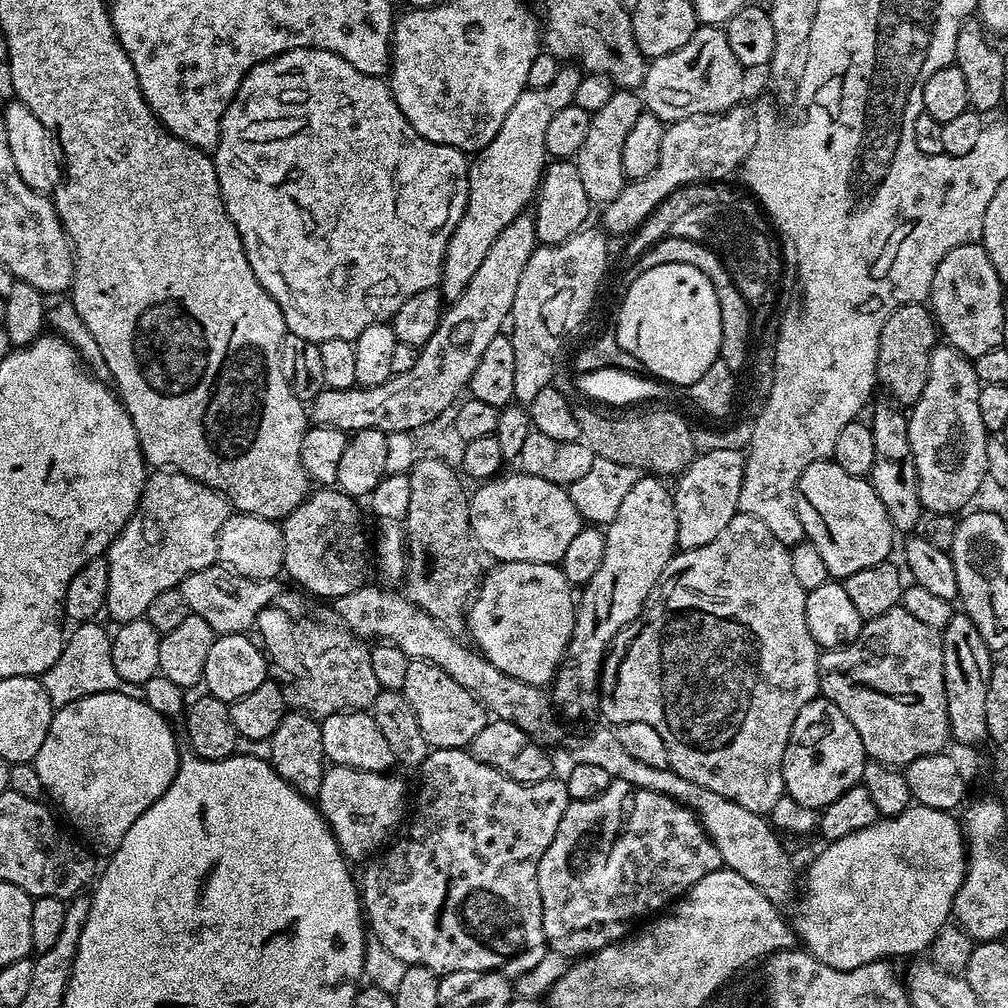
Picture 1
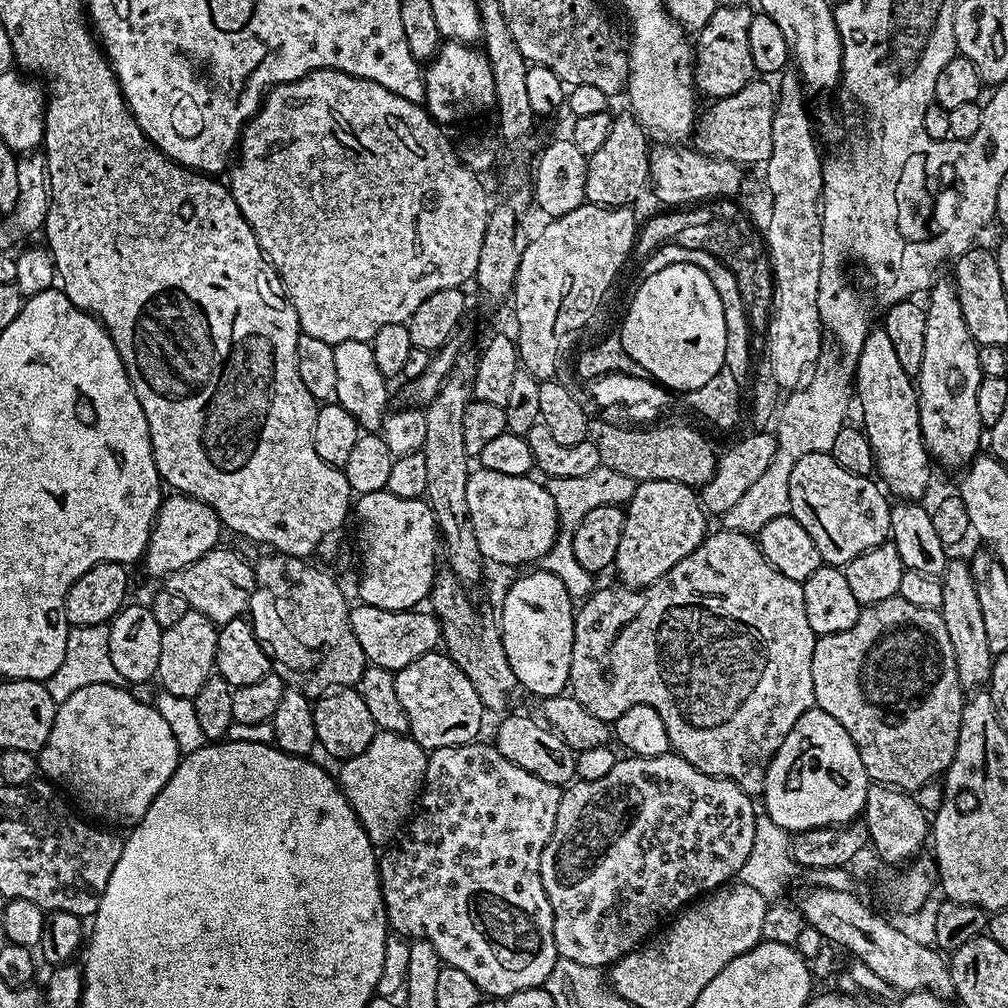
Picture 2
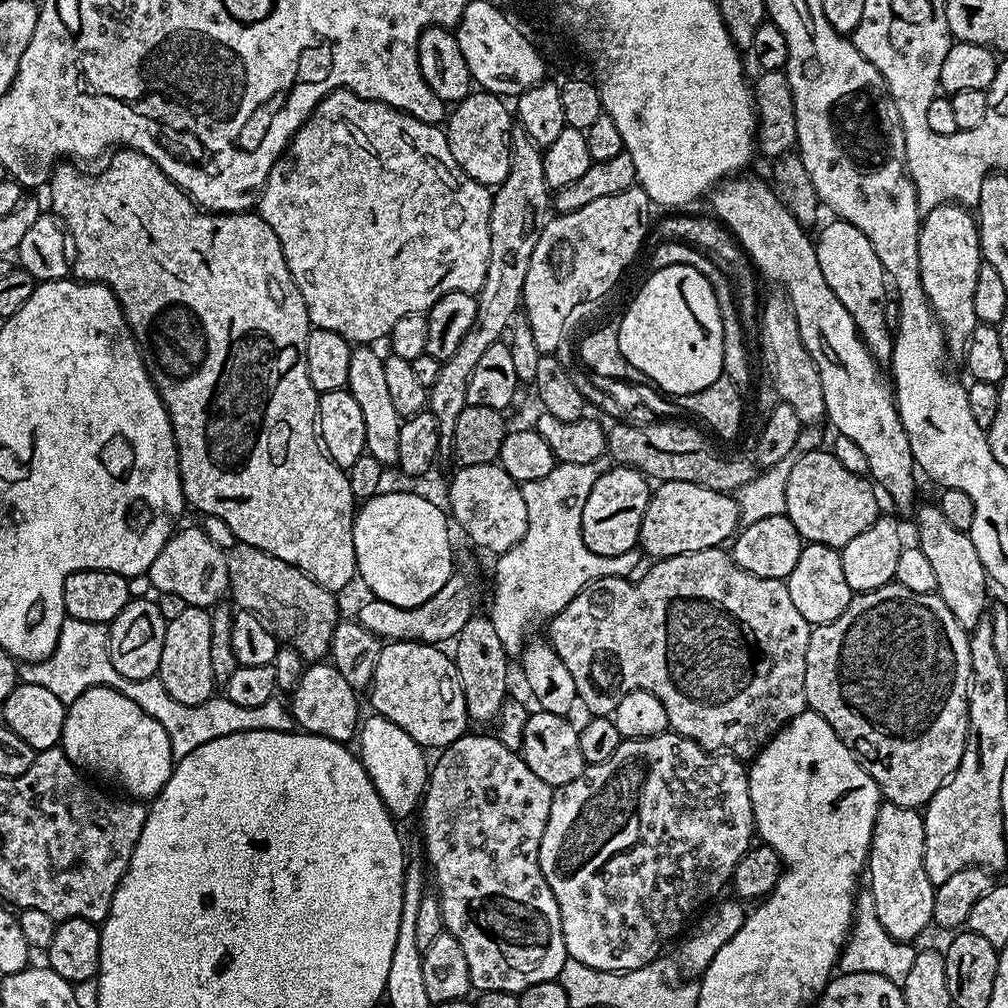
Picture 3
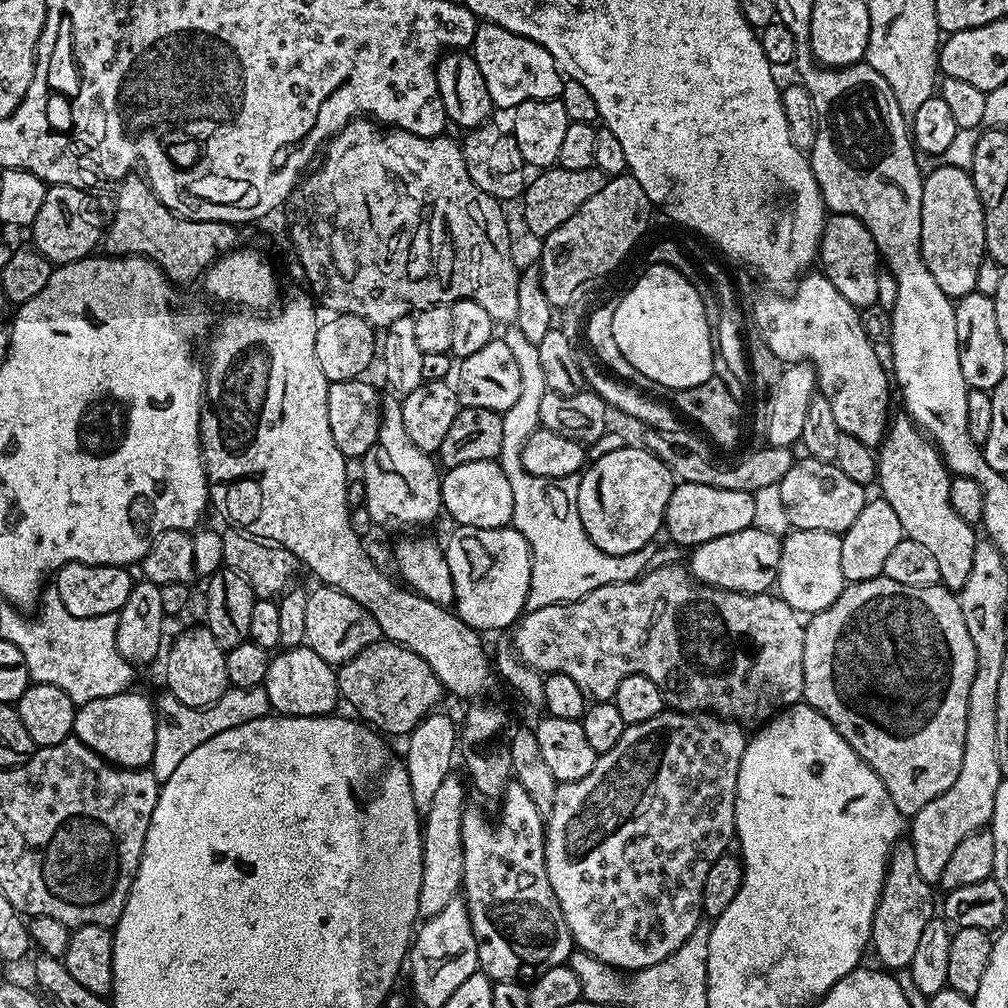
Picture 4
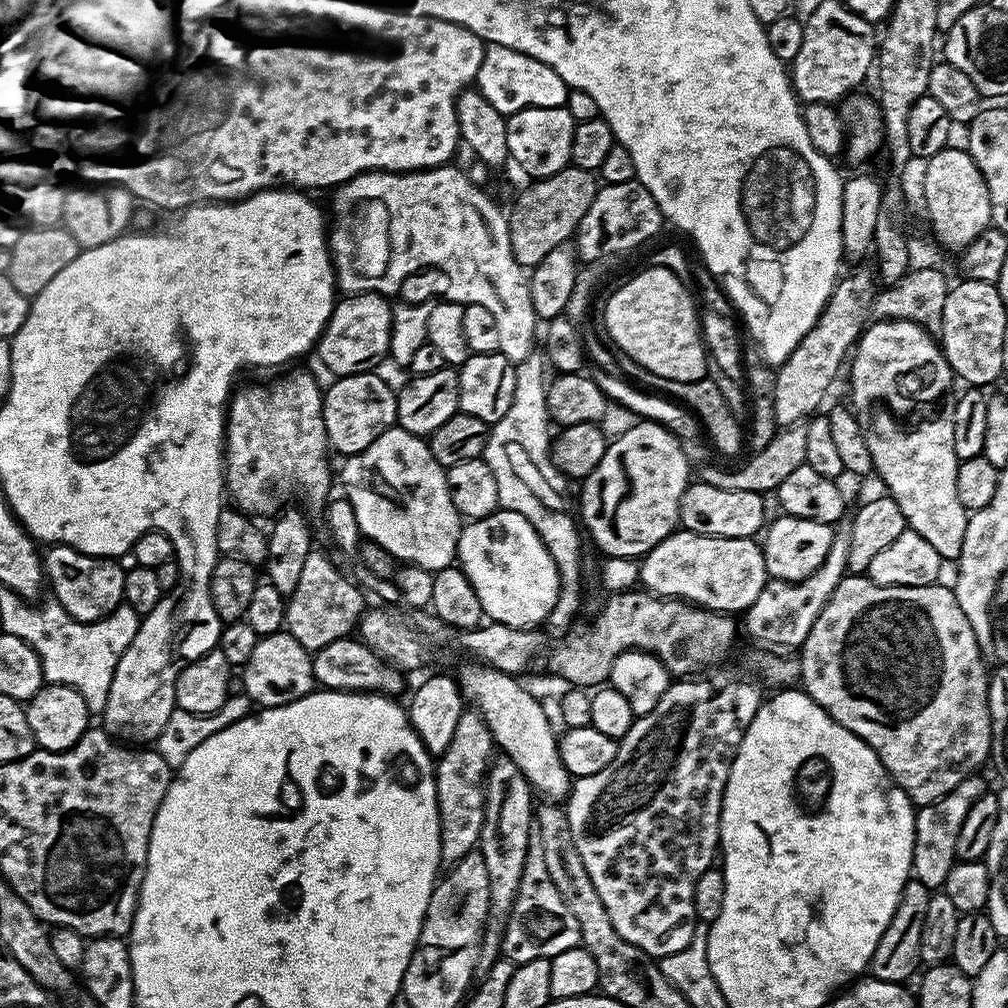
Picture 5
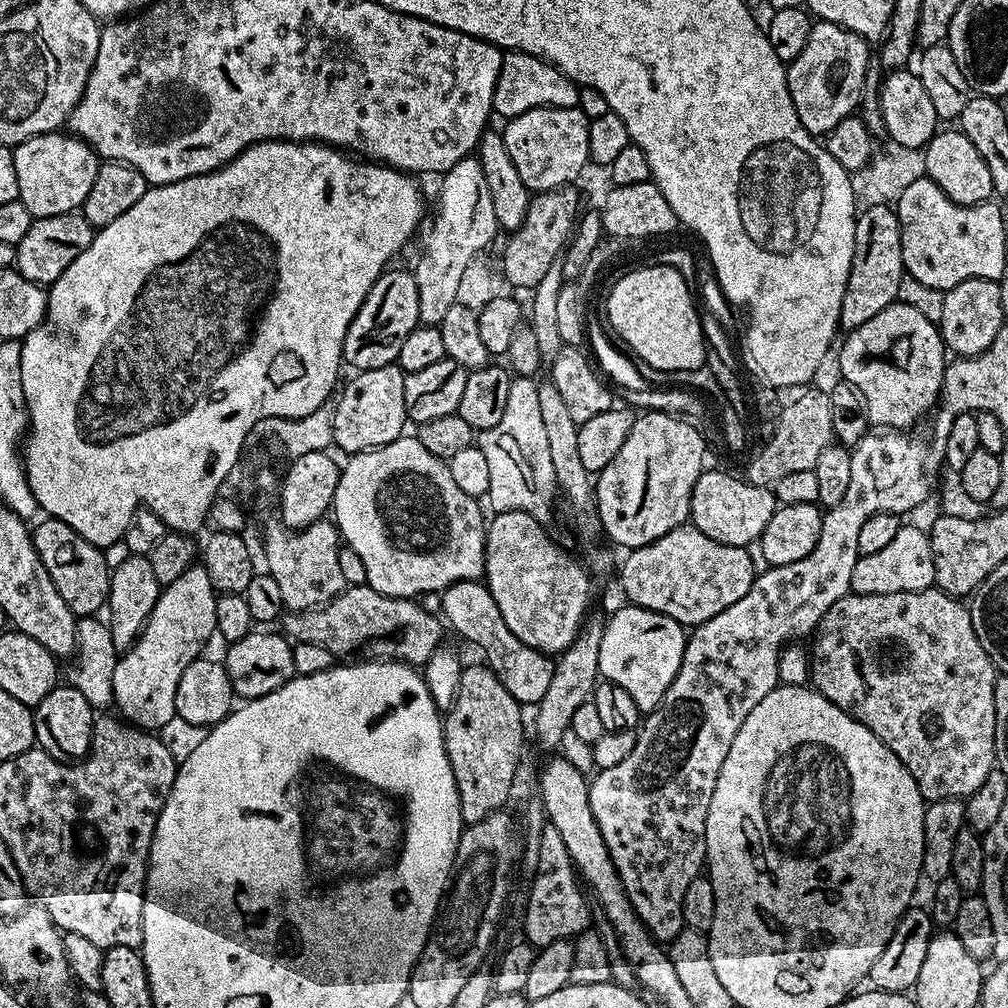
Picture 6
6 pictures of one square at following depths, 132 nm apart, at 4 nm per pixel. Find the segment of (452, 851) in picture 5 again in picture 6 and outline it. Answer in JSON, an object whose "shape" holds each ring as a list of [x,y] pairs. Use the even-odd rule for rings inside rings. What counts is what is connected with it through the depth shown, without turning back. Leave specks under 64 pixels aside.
{"shape":[[[480,664],[469,668],[467,665],[461,671],[456,697],[443,717],[444,745],[450,758],[450,770],[454,770],[460,818],[465,825],[482,822],[482,818],[505,807],[516,780],[520,755],[524,752],[522,705],[489,667]]]}

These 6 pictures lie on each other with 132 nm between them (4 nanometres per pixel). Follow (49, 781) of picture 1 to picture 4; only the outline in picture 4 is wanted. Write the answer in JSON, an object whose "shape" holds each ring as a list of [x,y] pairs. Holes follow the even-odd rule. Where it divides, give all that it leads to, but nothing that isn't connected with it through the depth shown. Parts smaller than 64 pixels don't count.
{"shape":[[[136,691],[96,698],[79,705],[76,711],[73,735],[108,763],[120,768],[148,768],[156,749],[156,709],[151,699]]]}

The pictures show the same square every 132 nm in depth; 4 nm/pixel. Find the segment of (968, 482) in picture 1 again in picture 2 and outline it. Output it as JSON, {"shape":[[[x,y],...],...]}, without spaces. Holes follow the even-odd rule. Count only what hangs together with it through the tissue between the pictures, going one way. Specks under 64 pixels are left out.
{"shape":[[[937,279],[926,296],[926,347],[918,377],[922,438],[937,465],[963,469],[981,451],[986,429],[982,418],[978,418],[978,382],[982,375],[979,353],[966,326],[955,283]]]}

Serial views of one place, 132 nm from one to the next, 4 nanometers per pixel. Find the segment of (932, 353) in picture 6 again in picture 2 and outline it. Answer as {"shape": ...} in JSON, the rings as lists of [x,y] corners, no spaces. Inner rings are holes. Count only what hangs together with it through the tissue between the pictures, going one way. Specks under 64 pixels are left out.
{"shape":[[[956,558],[949,559],[942,577],[942,606],[940,613],[946,622],[946,631],[950,634],[950,643],[954,646],[954,658],[958,662],[958,678],[965,690],[976,690],[987,685],[992,673],[994,654],[990,642],[986,642],[986,625],[982,623],[982,606],[978,602],[978,590],[974,590],[972,569]]]}

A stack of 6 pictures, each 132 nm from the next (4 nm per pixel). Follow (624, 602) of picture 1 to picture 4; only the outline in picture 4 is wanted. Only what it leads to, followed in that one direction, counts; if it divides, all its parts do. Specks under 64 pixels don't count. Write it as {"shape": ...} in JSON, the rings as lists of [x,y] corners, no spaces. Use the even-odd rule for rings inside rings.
{"shape":[[[677,483],[670,494],[670,502],[666,502],[663,531],[676,544],[695,546],[702,542],[710,542],[710,538],[722,538],[722,534],[734,534],[738,530],[752,527],[754,522],[754,498],[751,492],[742,490],[722,490],[718,486],[702,486],[701,484]]]}

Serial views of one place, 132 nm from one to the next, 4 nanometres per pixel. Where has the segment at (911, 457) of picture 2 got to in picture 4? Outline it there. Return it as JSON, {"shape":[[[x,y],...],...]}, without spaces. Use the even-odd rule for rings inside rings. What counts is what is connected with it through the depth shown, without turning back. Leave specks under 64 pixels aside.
{"shape":[[[833,213],[824,225],[818,253],[821,271],[830,278],[838,292],[858,310],[877,305],[880,255],[865,224],[854,215]]]}

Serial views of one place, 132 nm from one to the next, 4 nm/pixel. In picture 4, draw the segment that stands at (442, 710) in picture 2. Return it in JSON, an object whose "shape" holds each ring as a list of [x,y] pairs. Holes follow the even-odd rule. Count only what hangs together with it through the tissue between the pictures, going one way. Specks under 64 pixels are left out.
{"shape":[[[391,642],[366,646],[366,650],[339,665],[336,685],[340,688],[343,703],[348,703],[361,721],[389,737],[407,737],[409,732],[416,729],[418,722],[441,707],[440,699],[446,696],[434,670],[430,670],[430,666],[426,666],[418,654]]]}

